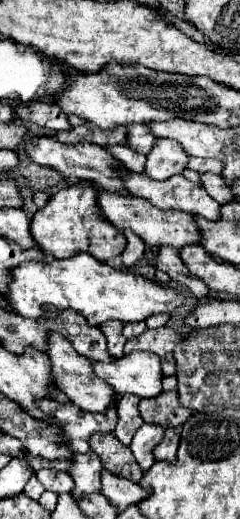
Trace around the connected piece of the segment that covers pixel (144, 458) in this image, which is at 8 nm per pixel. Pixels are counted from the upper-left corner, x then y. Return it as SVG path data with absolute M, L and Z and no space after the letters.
M142 424L134 438L132 438L132 444L130 444L130 450L136 458L136 462L142 466L142 470L146 472L152 464L154 464L154 456L152 456L152 448L162 442L162 434L164 434L164 428L162 426L150 426L150 424Z

